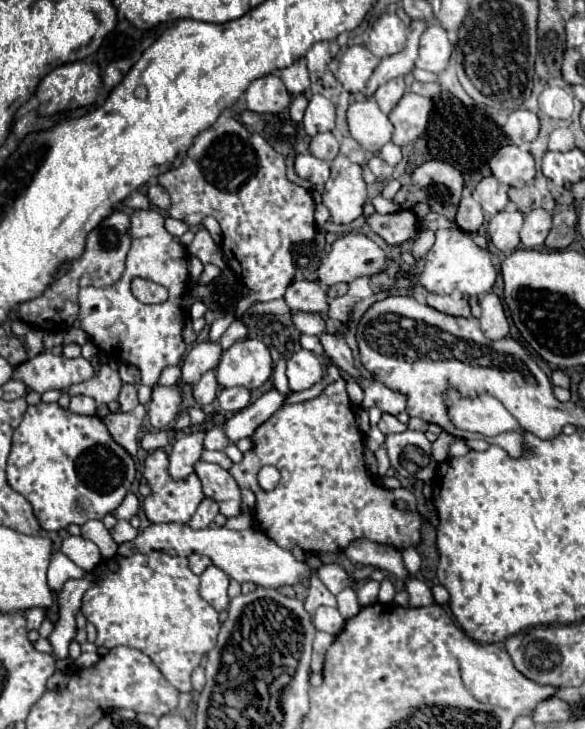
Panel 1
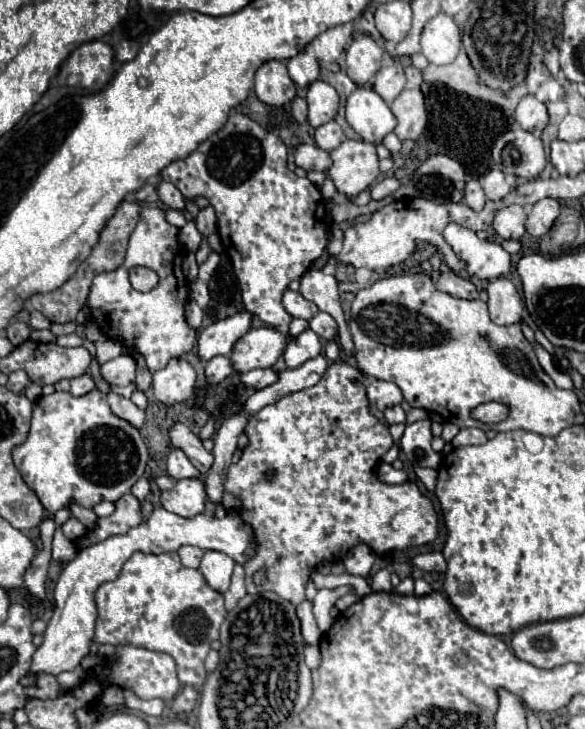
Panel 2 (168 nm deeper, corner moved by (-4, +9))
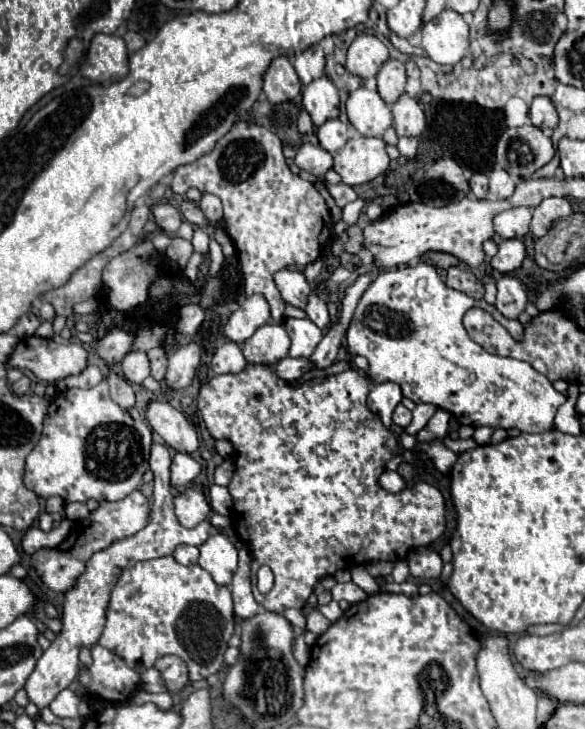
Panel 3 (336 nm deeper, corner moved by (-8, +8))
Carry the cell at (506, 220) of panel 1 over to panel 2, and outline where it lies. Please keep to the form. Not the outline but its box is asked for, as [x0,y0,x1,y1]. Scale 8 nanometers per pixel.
[493,204,525,240]

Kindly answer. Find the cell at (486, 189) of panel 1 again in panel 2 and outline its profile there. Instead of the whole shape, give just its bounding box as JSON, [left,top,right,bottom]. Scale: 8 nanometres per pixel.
[481,170,511,200]

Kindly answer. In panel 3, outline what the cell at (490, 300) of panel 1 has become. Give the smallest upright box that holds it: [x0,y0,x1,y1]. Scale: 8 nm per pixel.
[495,275,529,319]

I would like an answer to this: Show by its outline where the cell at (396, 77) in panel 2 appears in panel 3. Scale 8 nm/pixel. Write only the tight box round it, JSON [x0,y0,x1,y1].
[377,59,405,105]

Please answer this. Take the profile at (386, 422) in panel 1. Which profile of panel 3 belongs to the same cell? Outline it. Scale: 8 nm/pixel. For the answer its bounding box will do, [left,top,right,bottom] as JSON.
[393,405,411,427]

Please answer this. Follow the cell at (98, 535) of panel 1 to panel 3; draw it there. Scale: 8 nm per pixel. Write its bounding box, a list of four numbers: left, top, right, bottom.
[65,503,91,521]

